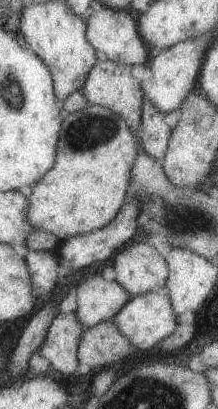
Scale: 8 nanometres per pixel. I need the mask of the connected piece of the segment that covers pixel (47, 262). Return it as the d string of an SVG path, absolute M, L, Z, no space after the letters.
M26 250L24 258L37 296L56 287L60 262L55 251Z

